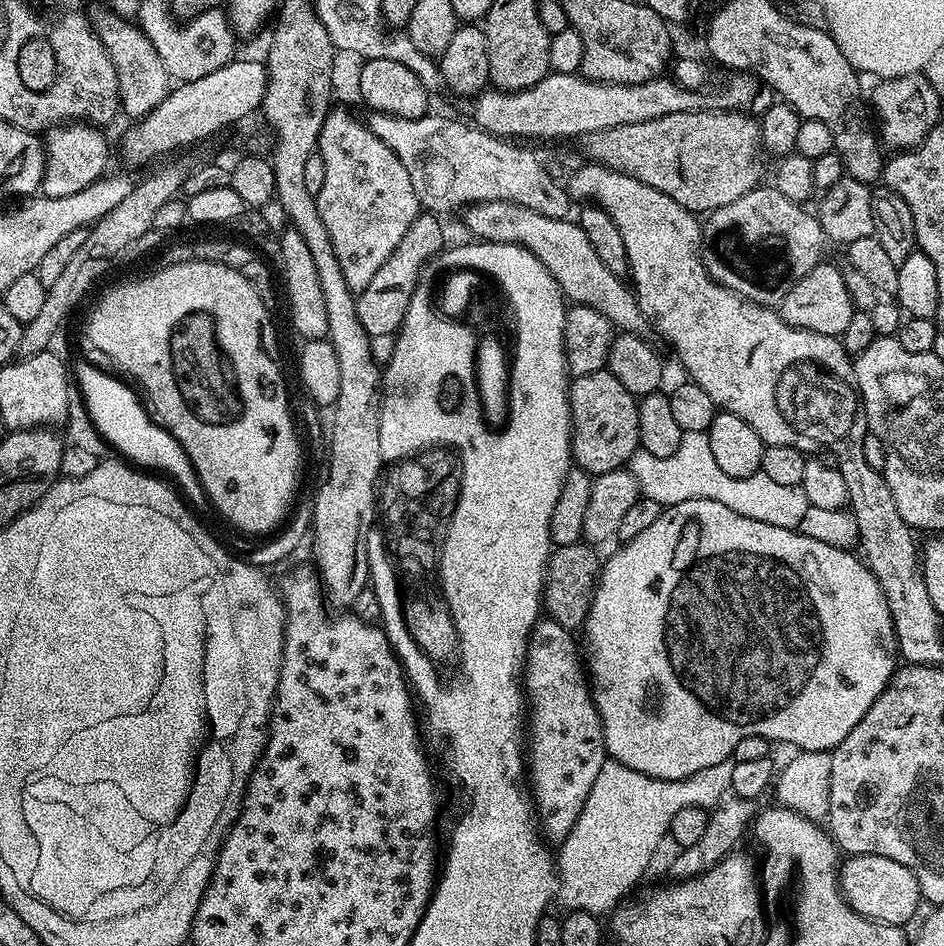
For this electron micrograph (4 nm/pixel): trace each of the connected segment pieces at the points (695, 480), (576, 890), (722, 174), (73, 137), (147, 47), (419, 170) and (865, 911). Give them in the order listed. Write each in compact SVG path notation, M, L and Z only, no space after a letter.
M686 432L678 451L670 454L670 458L654 458L654 454L637 450L626 468L639 482L641 493L662 506L687 500L713 500L722 502L722 506L730 506L734 514L793 530L799 529L802 516L809 506L803 488L781 486L779 482L766 478L764 472L758 471L747 478L730 478L730 474L720 469L714 459L707 432Z
M611 758L605 759L602 770L598 770L598 778L594 778L594 786L590 786L582 814L578 814L578 822L574 822L574 830L570 830L563 844L559 845L558 900L565 904L565 909L573 912L589 912L598 917L611 913L651 866L660 843L668 836L674 814L678 814L678 810L686 810L686 806L705 810L715 808L731 793L730 778L733 774L734 763L731 759L718 762L718 766L706 766L706 770L684 780L654 778L638 770L630 770L630 766L622 766Z
M740 110L700 111L671 112L653 120L588 132L579 137L579 151L593 164L604 164L654 186L687 212L707 214L761 187L764 164L760 161L760 125L755 119Z
M65 122L47 129L44 141L44 177L39 191L57 200L86 190L109 171L108 144L99 127L87 122Z
M108 8L87 9L86 15L92 21L92 29L96 31L96 36L108 52L108 59L116 71L118 104L123 115L125 112L132 122L142 119L150 114L150 110L157 108L170 91L170 77L162 58L131 19L123 20L118 13L111 12Z
M372 112L367 117L368 128L406 166L410 182L414 182L414 194L418 194L421 209L432 214L463 210L473 204L491 200L508 200L534 210L543 217L565 219L570 197L540 165L532 152L518 148L517 143L481 132L475 126L467 128L456 120L444 116L425 114L414 118L398 118L385 112Z
M874 854L848 856L840 865L838 883L840 891L844 893L844 901L855 912L879 924L907 925L907 920L922 905L918 878L906 870L902 862L894 862L894 858L882 858Z

